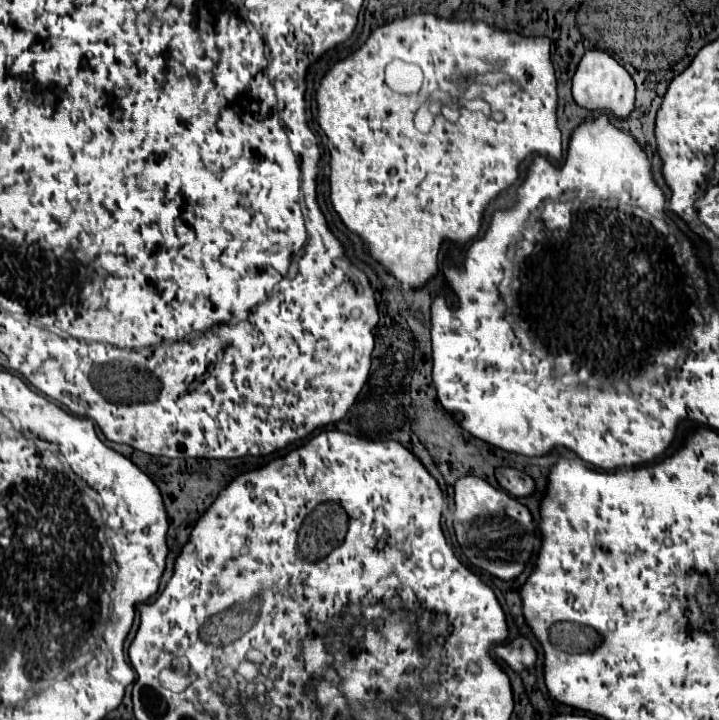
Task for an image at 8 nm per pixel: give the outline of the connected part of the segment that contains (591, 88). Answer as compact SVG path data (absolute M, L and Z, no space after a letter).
M586 51L572 79L572 95L580 107L608 113L612 119L628 119L628 115L634 111L634 81L628 71L606 51Z

